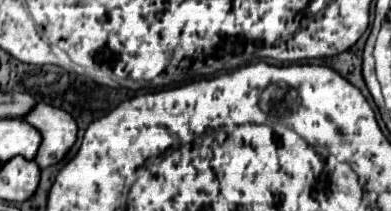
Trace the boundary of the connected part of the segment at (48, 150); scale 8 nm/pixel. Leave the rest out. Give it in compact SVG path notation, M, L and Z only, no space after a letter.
M39 102L25 116L25 120L33 124L43 136L39 156L35 158L39 168L47 168L61 162L77 140L77 122L69 112L61 108Z

